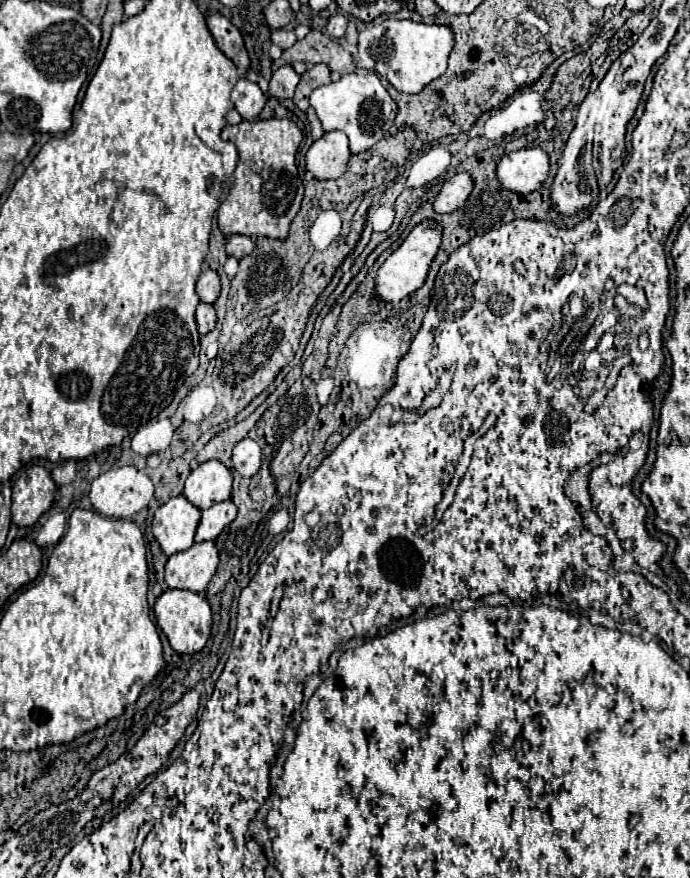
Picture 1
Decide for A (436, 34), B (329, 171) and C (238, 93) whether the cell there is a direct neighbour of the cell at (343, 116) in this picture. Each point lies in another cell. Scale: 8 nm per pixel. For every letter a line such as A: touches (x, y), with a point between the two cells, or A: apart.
A: touches (369, 71)
B: touches (345, 137)
C: apart

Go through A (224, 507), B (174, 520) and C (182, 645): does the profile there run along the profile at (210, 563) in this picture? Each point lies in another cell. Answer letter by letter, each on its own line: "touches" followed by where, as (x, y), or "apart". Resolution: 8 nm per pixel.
A: touches (203, 540)
B: touches (182, 550)
C: touches (187, 590)

